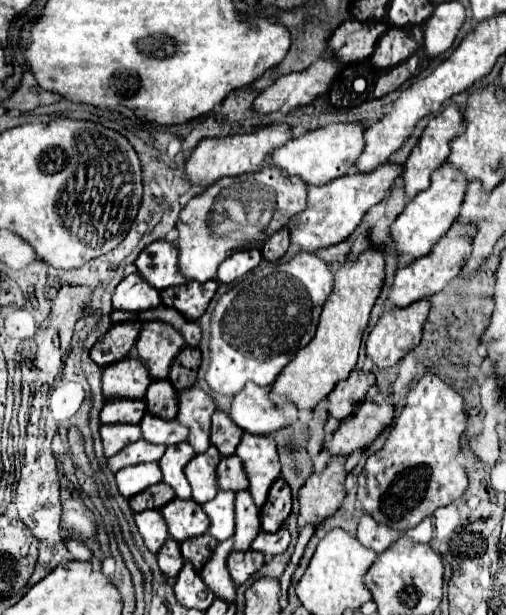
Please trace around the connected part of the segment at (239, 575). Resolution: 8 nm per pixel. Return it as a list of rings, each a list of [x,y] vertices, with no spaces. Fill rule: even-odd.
[[[232,552],[228,556],[228,568],[230,576],[236,586],[242,586],[252,574],[256,574],[264,564],[264,554],[262,552]]]

